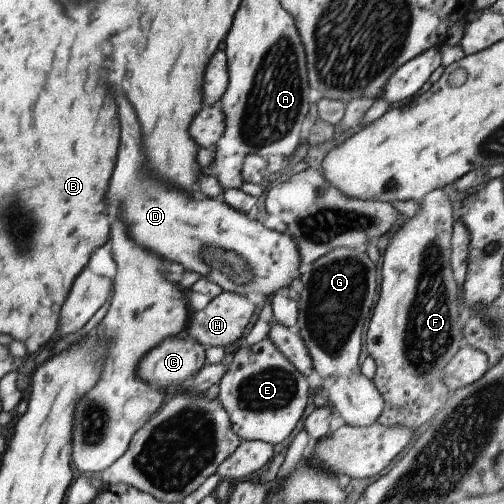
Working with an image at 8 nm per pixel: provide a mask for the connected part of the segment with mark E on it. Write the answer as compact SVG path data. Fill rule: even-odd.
M271 337L251 346L239 347L219 388L220 401L229 411L234 431L242 440L265 441L273 446L291 436L311 398L307 375L285 356Z

